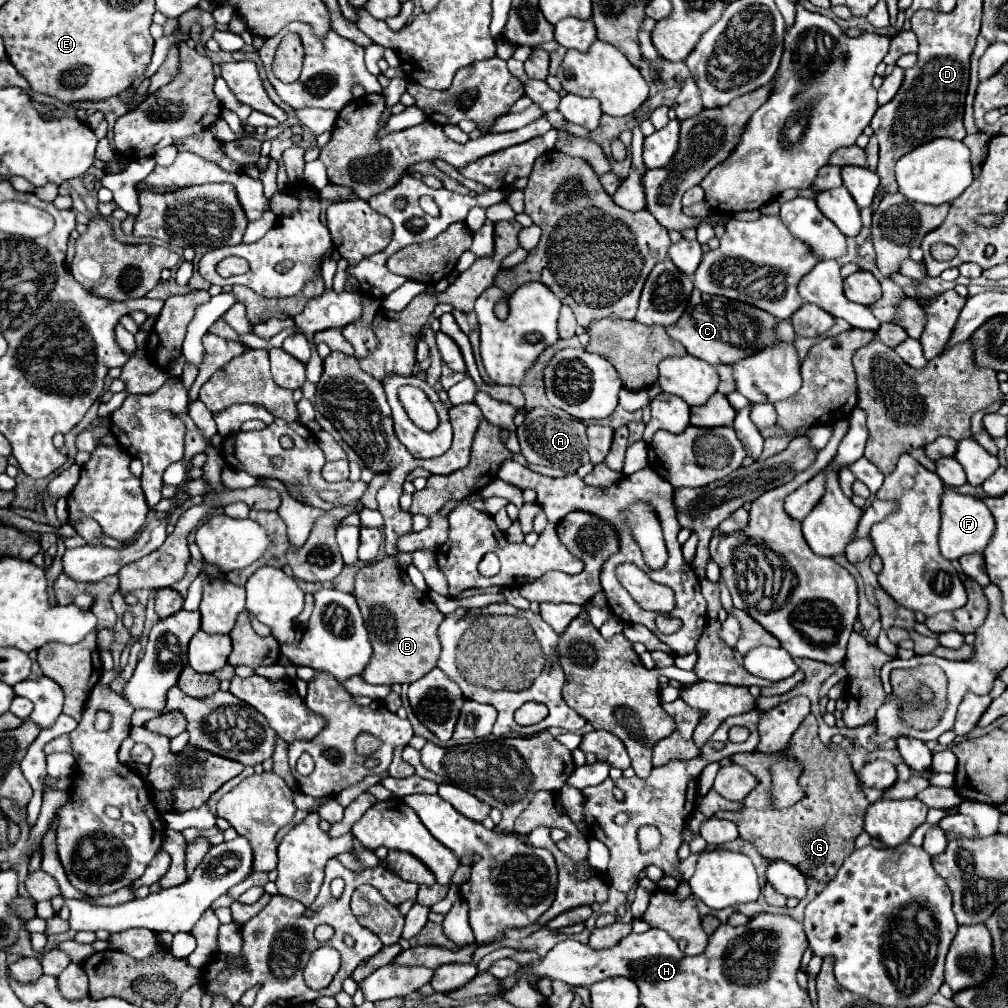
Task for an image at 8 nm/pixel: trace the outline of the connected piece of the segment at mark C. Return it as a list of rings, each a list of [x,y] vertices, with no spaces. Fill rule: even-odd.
[[[692,290],[690,304],[686,312],[678,318],[678,324],[666,328],[666,332],[684,344],[690,356],[702,358],[704,362],[718,366],[718,364],[734,364],[744,356],[752,356],[754,352],[766,348],[770,342],[776,340],[772,328],[776,318],[768,312],[762,312],[750,304],[728,300],[722,296],[712,296]]]

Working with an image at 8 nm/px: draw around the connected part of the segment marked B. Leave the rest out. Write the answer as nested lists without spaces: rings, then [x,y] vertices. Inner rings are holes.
[[[392,556],[380,562],[366,564],[356,574],[354,596],[358,600],[368,638],[372,642],[374,654],[362,680],[368,684],[410,684],[430,672],[440,656],[440,640],[436,630],[444,616],[430,602],[426,592],[420,592],[400,570]]]

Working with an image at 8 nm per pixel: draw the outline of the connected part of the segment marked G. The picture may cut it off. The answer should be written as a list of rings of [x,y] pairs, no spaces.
[[[808,714],[800,724],[792,742],[792,756],[796,756],[800,764],[804,764],[800,786],[806,792],[806,798],[786,810],[772,810],[768,770],[772,764],[770,756],[758,752],[734,754],[732,762],[754,774],[758,778],[758,786],[750,796],[744,798],[742,810],[720,812],[716,816],[734,822],[738,826],[740,838],[748,840],[760,852],[760,856],[768,860],[784,860],[808,878],[816,878],[826,884],[836,876],[846,856],[850,856],[850,852],[854,850],[854,840],[864,830],[864,812],[870,802],[866,800],[858,784],[858,776],[852,770],[848,752],[838,746],[824,746],[818,740],[818,724],[812,714]]]

